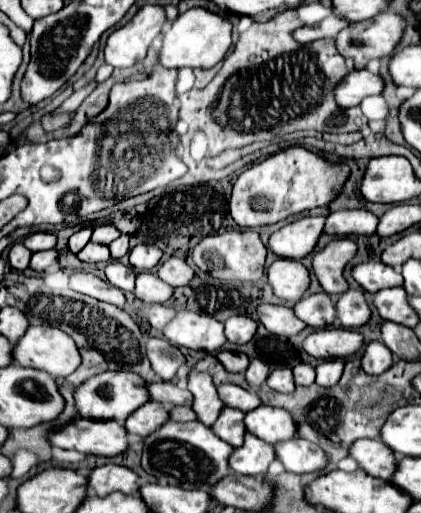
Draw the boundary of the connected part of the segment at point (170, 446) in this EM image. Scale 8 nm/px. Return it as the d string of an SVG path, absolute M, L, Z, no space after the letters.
M167 420L161 428L145 438L141 466L145 472L153 474L159 484L173 484L181 488L197 488L209 492L209 488L227 476L229 466L227 458L233 452L233 446L223 442L213 434L209 426L199 420L193 422L173 422Z

